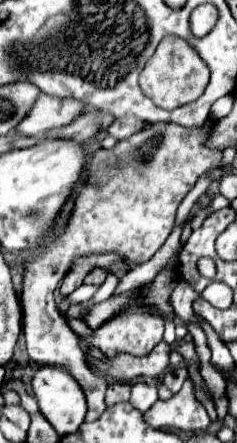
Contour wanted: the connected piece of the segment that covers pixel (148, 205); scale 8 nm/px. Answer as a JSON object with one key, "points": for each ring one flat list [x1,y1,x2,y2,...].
{"points":[[155,123,131,137,119,141,113,149,97,149,85,169,85,179,77,191,65,233,53,243,35,249,31,261,23,265,23,317,27,353,35,363,63,367,83,389,87,397,85,421,101,417,105,407,107,379,97,375,85,361,77,343,77,333,67,325,57,309,55,289,71,267,73,259,91,253,117,251,129,265,149,261,165,243,173,229,175,211,183,197,193,189,207,169,217,168,221,153,205,147,209,133,205,129,187,129,181,125]]}

